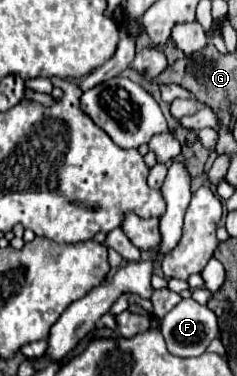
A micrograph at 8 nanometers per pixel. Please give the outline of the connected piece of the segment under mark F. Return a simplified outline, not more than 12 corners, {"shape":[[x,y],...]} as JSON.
{"shape":[[193,298],[161,320],[175,356],[201,356],[217,316]]}

